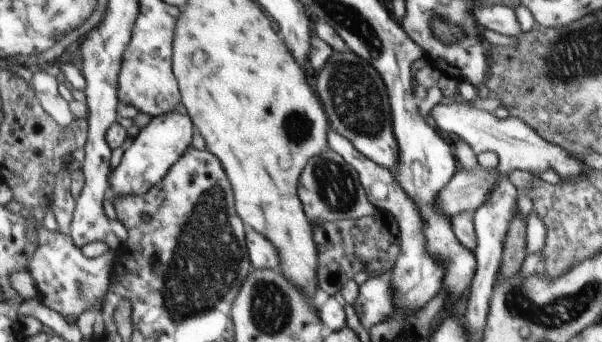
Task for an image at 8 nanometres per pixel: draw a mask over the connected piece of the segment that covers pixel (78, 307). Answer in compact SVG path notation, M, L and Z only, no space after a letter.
M45 227L38 229L38 246L29 260L28 270L32 273L38 287L39 299L48 308L57 310L64 315L70 325L75 325L78 317L90 307L96 306L105 299L110 290L113 275L115 251L107 252L98 258L88 258L82 248L74 243L69 235L49 231Z

